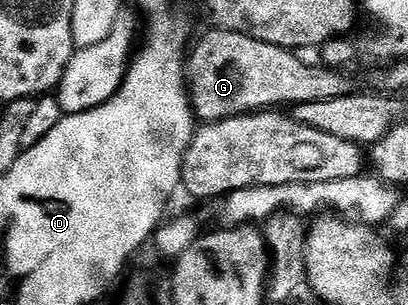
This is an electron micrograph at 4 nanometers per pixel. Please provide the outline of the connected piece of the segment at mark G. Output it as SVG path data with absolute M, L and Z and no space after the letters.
M211 29L208 35L201 36L196 43L194 40L185 64L187 90L196 120L200 124L217 123L222 119L233 119L238 115L249 115L257 111L287 109L297 103L333 101L356 90L354 81L343 72L346 70L324 65L314 67L313 64L302 63L299 59L302 58L296 52L285 47L269 45L265 41L253 41L253 37L245 37L241 33Z

